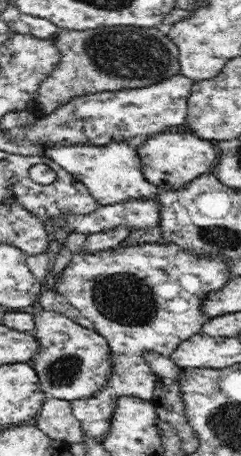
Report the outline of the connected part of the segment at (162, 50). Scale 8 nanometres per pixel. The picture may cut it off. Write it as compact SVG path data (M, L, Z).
M98 26L97 28L78 31L75 29L57 28L56 48L60 52L60 61L53 73L39 86L35 101L39 104L39 115L50 115L57 107L68 103L73 97L98 93L99 91L120 91L122 89L138 89L161 83L180 74L179 49L158 27L141 28L127 26Z

